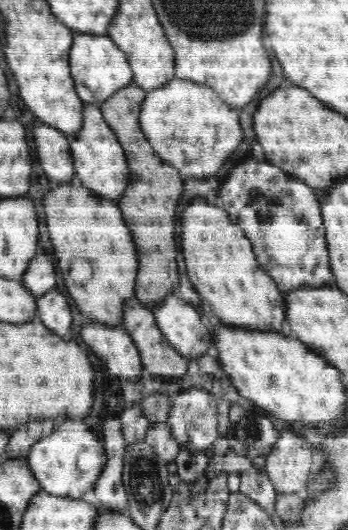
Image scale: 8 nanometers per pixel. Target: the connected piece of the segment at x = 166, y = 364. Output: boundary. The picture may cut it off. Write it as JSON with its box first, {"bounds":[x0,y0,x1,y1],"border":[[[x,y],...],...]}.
{"bounds":[120,297,189,379],"border":[[[136,297],[125,300],[124,320],[120,326],[131,335],[133,342],[137,345],[146,374],[157,375],[161,378],[169,376],[175,379],[187,372],[189,360],[180,352],[177,352],[173,345],[169,344],[169,341],[165,339],[165,335],[161,333],[161,329],[157,327],[157,320],[156,316],[153,315],[153,310],[146,307]]]}

